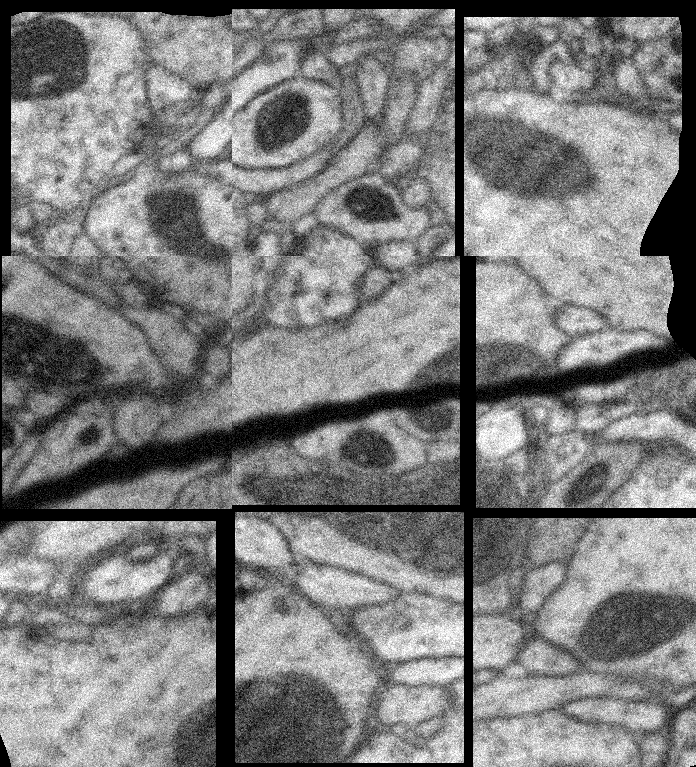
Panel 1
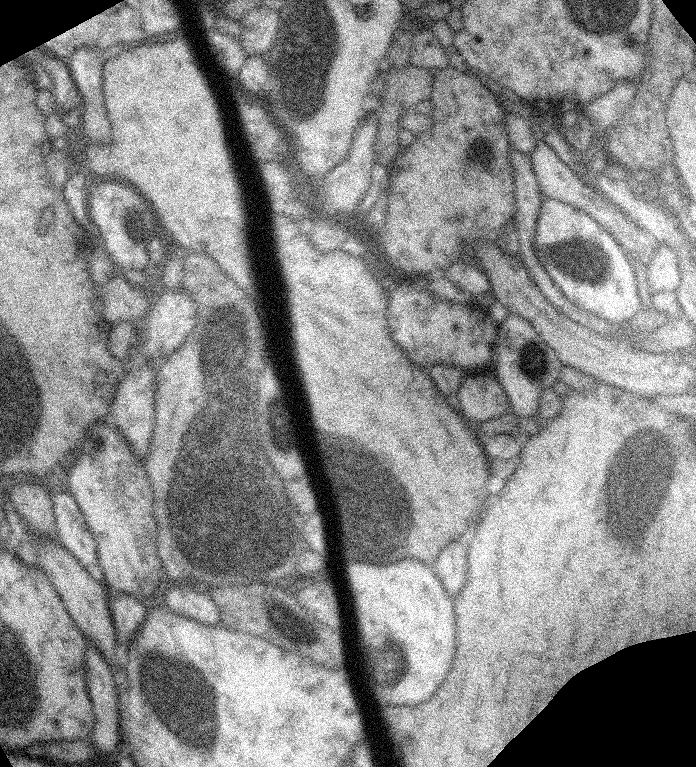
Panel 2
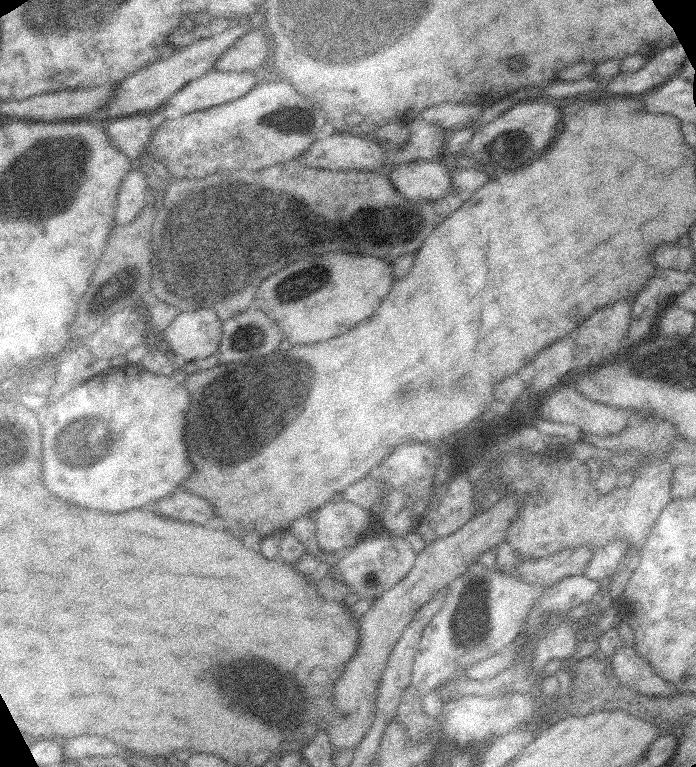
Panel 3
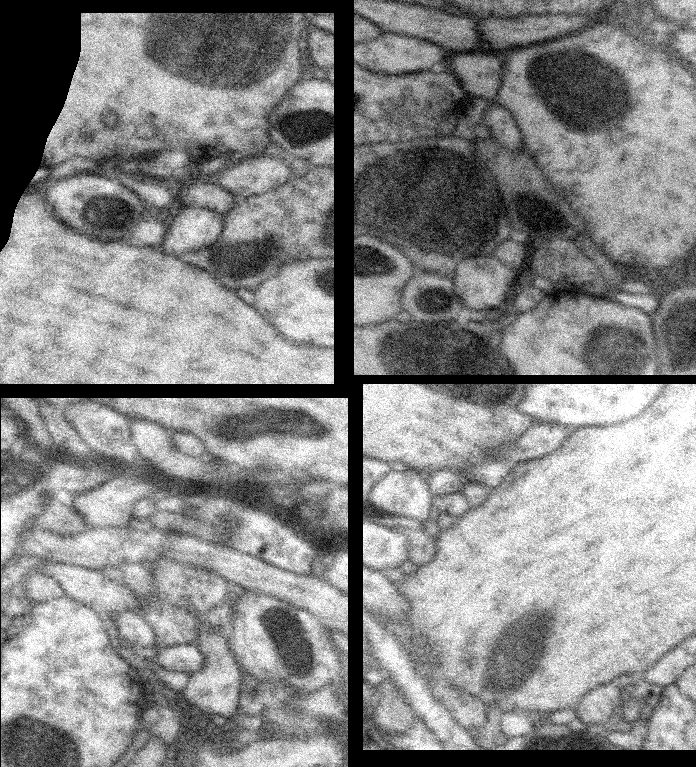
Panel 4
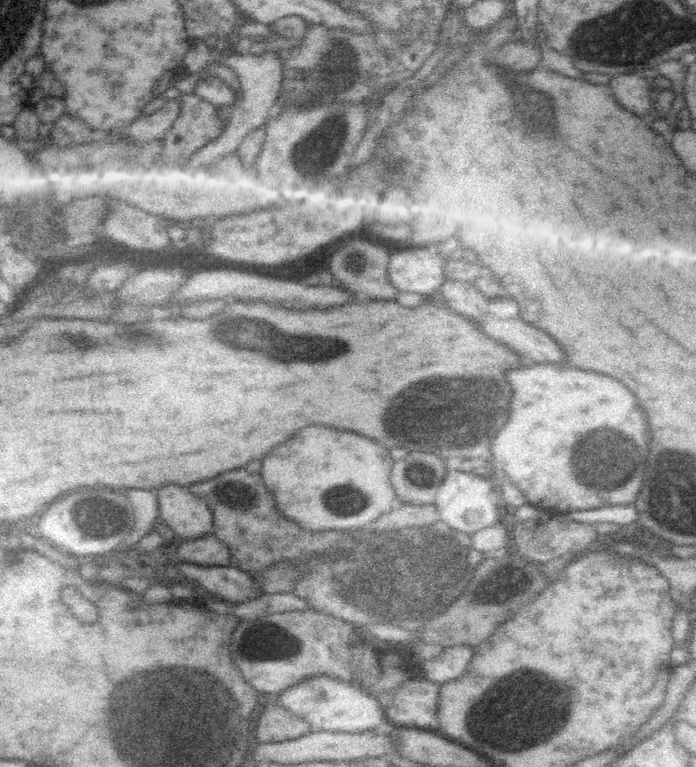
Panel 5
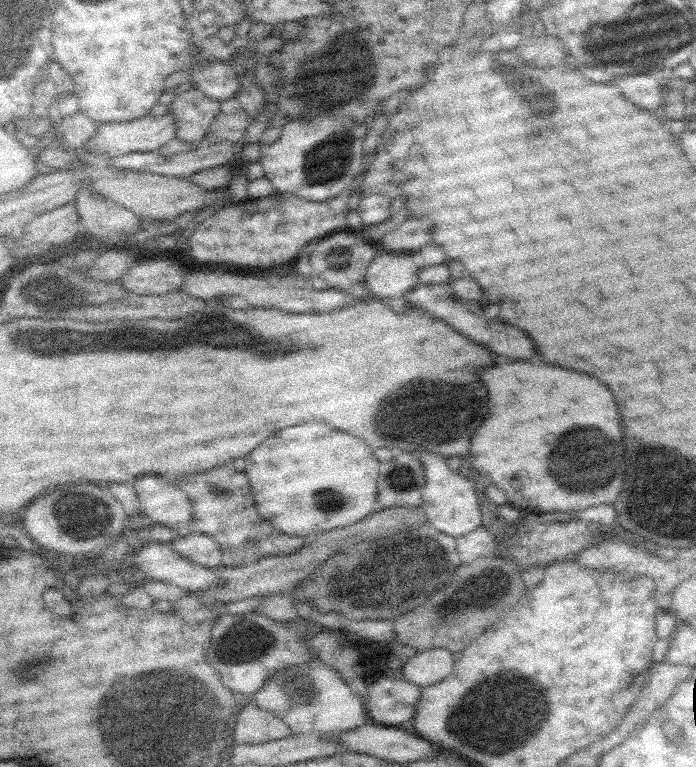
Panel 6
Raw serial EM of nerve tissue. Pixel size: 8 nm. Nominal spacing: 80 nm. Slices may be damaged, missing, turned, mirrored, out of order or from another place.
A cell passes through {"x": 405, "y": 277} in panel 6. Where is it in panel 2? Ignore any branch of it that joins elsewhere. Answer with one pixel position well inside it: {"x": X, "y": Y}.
{"x": 481, "y": 398}

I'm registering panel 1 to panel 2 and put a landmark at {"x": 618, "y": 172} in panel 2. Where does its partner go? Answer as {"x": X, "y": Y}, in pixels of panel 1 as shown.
{"x": 216, "y": 79}

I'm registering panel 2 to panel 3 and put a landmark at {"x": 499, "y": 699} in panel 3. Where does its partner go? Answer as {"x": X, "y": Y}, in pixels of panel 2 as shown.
{"x": 649, "y": 227}

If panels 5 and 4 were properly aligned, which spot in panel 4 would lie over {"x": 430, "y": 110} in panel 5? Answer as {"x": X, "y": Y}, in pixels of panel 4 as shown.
{"x": 399, "y": 652}

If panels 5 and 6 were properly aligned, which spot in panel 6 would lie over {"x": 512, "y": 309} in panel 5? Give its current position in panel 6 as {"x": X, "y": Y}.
{"x": 500, "y": 308}

